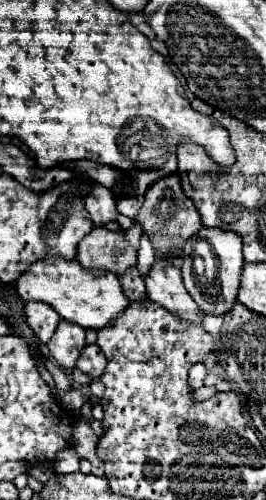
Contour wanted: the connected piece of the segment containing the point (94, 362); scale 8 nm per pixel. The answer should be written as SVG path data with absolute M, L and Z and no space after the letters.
M88 344L84 352L80 352L80 360L76 360L76 368L82 370L86 376L90 376L90 380L98 380L106 368L106 358L96 344Z

